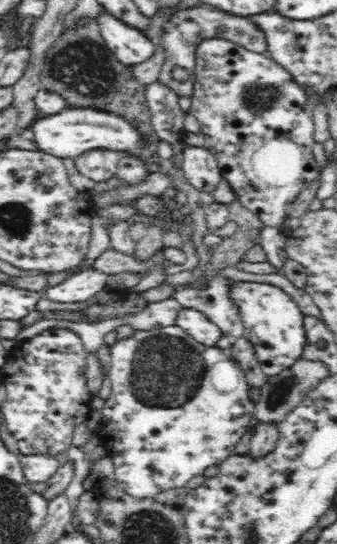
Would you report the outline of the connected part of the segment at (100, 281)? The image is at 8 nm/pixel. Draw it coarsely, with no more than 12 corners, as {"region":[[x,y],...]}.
{"region":[[85,269],[41,292],[55,302],[83,302],[108,274]]}

